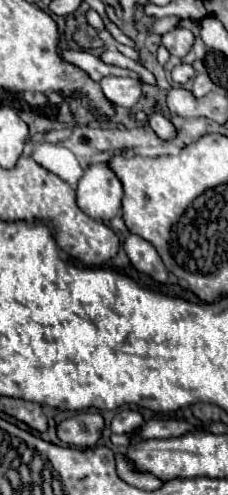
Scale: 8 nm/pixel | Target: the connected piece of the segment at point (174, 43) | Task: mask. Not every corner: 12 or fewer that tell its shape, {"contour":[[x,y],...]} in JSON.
{"contour":[[188,28],[162,34],[172,56],[186,56],[194,36]]}

